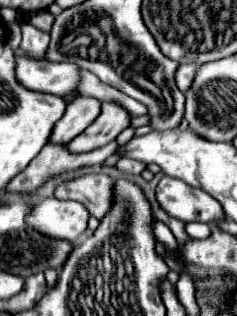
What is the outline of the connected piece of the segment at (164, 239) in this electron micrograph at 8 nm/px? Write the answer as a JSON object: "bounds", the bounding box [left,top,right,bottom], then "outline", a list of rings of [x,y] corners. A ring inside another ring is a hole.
{"bounds":[154,221,178,251],"outline":[[[156,221],[156,225],[154,225],[154,229],[156,229],[156,237],[158,237],[158,241],[166,247],[166,249],[170,249],[170,251],[174,251],[176,247],[178,247],[178,243],[176,243],[176,239],[174,239],[174,235],[172,235],[172,231],[164,225],[164,223],[160,223],[160,221]]]}

